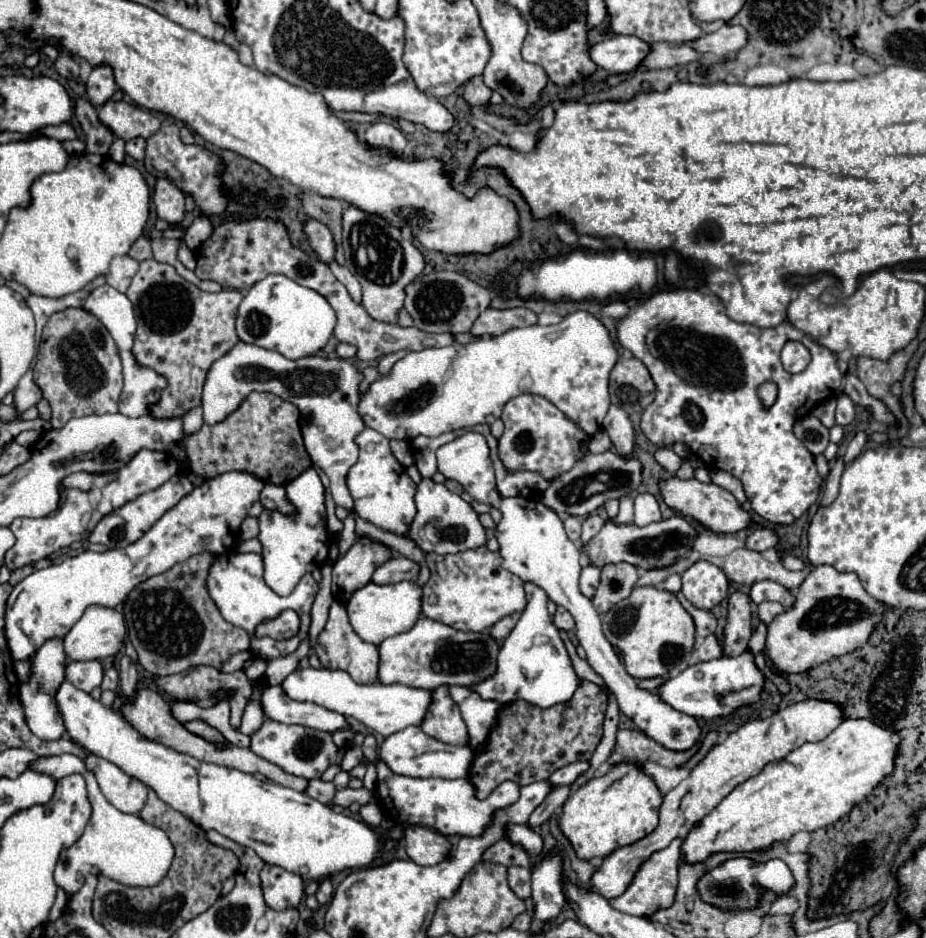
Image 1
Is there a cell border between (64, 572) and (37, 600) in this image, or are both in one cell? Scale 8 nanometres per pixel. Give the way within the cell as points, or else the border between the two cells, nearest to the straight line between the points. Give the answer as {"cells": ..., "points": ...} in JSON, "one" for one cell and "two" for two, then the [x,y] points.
{"cells":"one","points":[[53,588]]}

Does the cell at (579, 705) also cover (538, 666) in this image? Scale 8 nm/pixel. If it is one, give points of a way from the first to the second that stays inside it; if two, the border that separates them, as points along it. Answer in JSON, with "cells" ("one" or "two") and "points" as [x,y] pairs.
{"cells":"two","points":[[516,700],[529,702],[541,709],[551,708],[556,704],[563,704],[572,700],[572,696],[575,696],[576,690],[578,690],[583,681]]}

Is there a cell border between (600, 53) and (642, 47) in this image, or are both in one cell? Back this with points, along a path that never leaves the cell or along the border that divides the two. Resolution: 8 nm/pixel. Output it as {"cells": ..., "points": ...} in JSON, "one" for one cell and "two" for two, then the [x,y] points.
{"cells":"one","points":[[601,50],[630,45]]}

